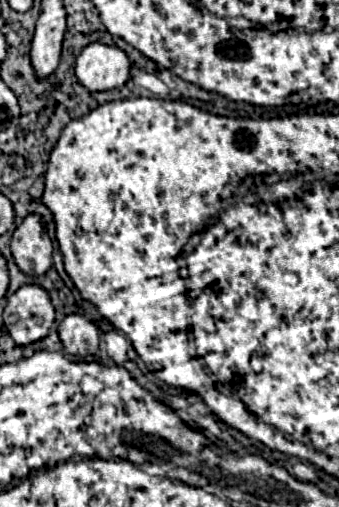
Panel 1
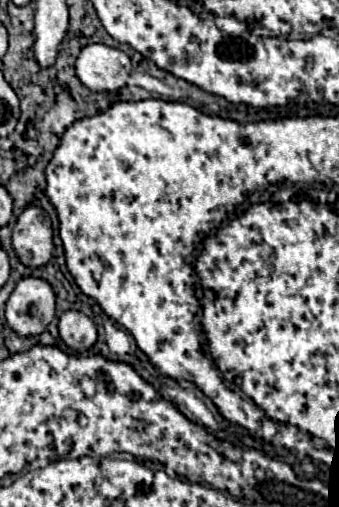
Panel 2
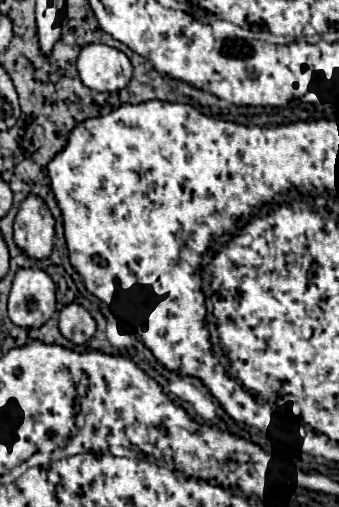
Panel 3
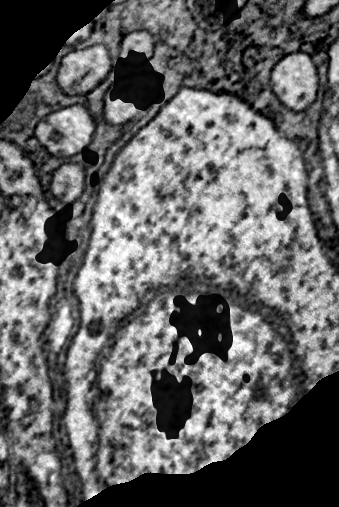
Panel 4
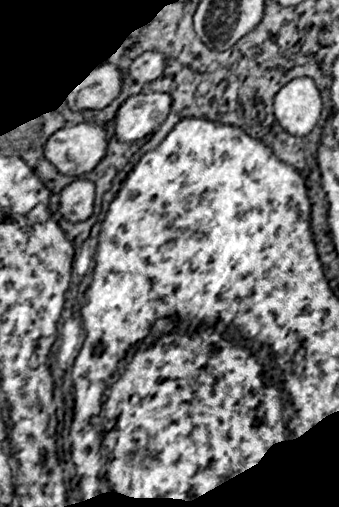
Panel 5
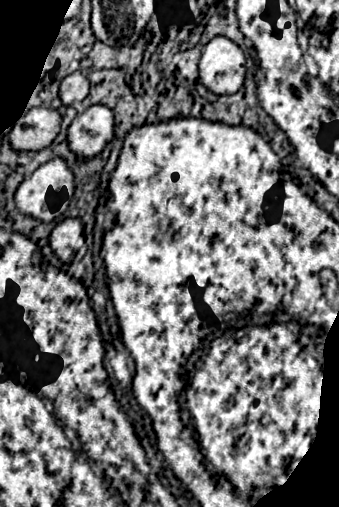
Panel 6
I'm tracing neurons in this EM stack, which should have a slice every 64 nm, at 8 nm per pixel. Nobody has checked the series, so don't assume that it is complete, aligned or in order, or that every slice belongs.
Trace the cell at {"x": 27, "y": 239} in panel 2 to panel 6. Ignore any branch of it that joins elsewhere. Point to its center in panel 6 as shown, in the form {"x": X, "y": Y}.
{"x": 91, "y": 131}

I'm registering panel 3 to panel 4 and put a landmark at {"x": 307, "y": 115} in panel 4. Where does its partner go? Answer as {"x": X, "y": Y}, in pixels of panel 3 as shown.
{"x": 139, "y": 75}

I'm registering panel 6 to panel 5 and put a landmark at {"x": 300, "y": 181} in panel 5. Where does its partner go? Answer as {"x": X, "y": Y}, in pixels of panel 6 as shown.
{"x": 257, "y": 132}

